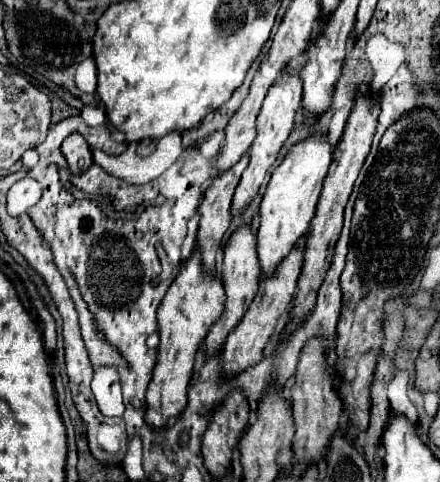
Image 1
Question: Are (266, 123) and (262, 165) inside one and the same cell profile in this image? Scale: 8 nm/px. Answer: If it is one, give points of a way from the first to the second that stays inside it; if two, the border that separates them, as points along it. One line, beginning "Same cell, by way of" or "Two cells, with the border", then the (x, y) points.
Same cell, by way of (265, 144)

